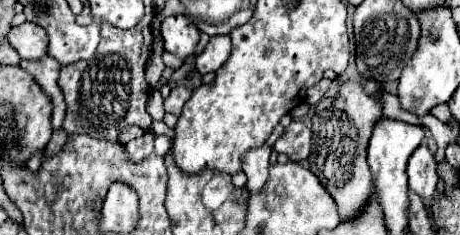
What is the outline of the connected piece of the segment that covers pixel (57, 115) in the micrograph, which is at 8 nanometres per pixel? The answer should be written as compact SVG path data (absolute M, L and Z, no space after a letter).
M44 55L36 61L28 61L28 59L22 59L20 65L30 71L30 75L38 81L38 85L50 95L52 103L54 103L54 109L52 109L52 125L54 129L60 129L62 123L64 123L64 117L66 117L66 103L64 103L64 95L58 87L58 71L60 71L60 65L54 57L50 55Z

